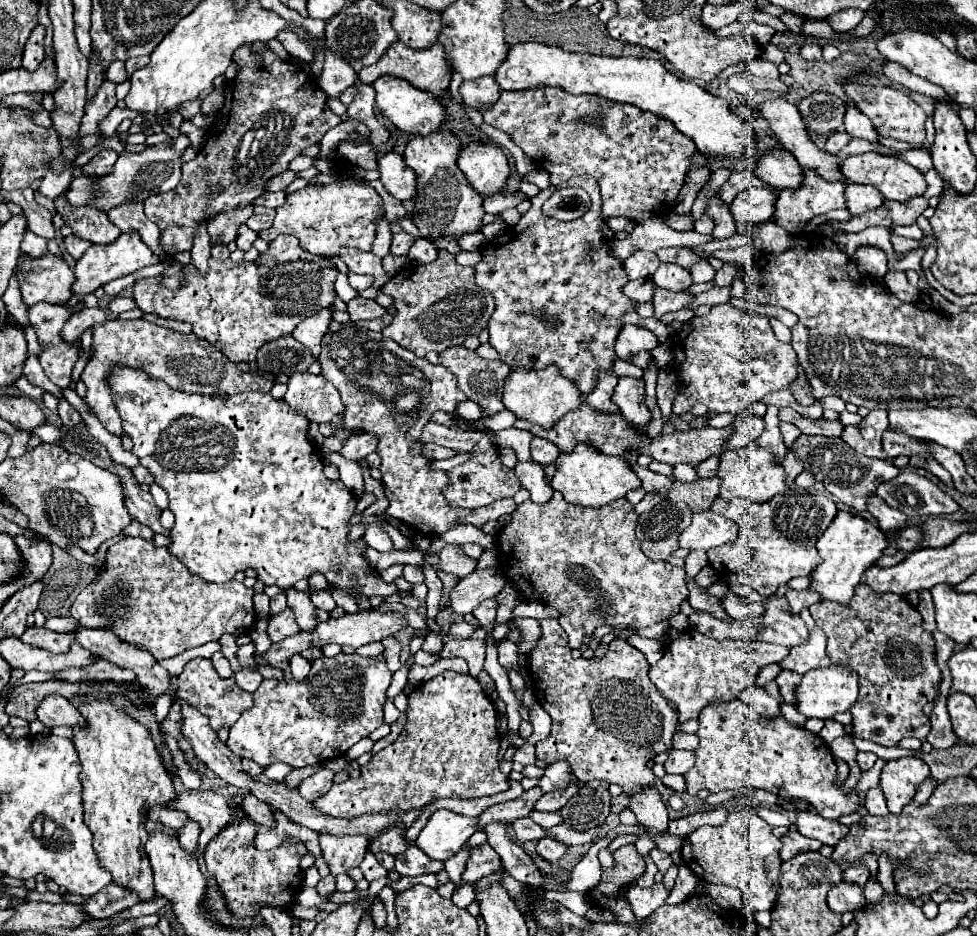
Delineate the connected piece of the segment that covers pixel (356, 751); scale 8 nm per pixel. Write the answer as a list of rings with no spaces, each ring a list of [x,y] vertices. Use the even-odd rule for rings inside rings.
[[[362,739],[362,741],[358,741],[348,753],[346,753],[346,757],[352,761],[352,759],[358,759],[362,753],[366,753],[366,751],[372,751],[372,745],[374,745],[374,741],[372,739]]]

